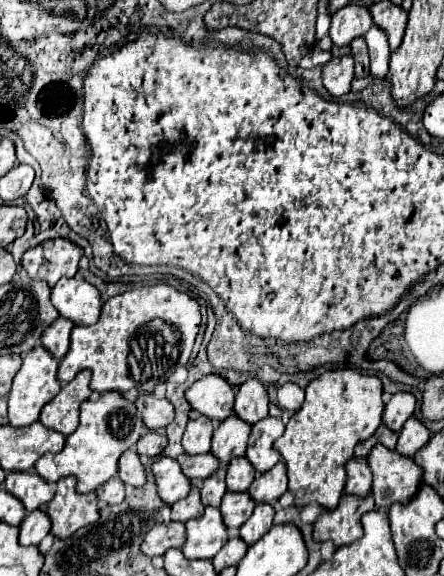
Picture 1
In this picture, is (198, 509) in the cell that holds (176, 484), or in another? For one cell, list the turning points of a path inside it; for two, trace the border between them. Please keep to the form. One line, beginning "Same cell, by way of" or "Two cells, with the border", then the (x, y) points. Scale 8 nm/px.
Two cells, with the border (171, 506), (174, 505), (174, 503), (180, 501), (180, 499), (184, 499), (184, 497), (188, 496), (192, 483)

